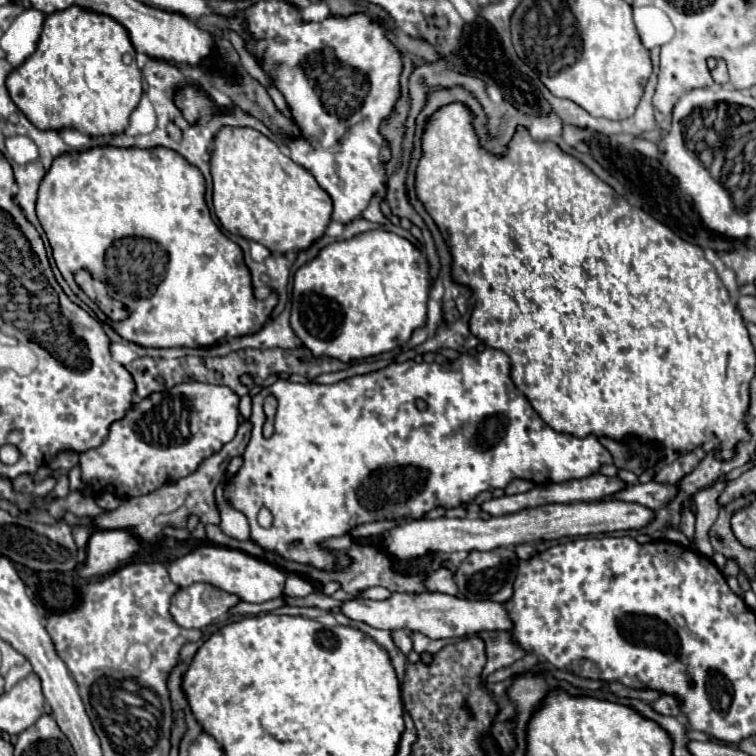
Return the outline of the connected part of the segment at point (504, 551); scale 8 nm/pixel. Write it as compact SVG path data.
M499 547L493 551L471 551L457 569L457 589L467 599L489 599L505 603L513 595L517 567L519 557L511 547Z

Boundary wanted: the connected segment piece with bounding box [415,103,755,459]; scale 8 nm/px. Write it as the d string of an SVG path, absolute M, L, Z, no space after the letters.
M463 103L443 105L427 119L421 135L421 151L423 155L415 171L415 193L451 251L453 281L473 291L475 309L469 319L469 329L489 347L501 349L509 357L513 383L551 429L575 437L587 437L591 433L597 437L607 435L617 441L627 435L637 435L641 439L655 439L663 449L681 453L709 445L719 449L717 457L721 459L729 459L733 455L737 441L749 439L745 413L749 407L749 381L755 377L755 349L749 341L743 317L737 313L737 307L731 303L725 285L721 283L715 267L705 259L701 247L683 241L661 221L643 209L629 205L629 201L617 195L613 187L595 177L587 165L573 155L563 153L557 143L533 141L525 127L517 127L503 157L491 155L479 145L479 137L473 127L473 111Z

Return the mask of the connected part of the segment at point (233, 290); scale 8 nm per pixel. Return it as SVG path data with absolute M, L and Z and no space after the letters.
M91 147L87 151L71 151L53 159L51 169L45 173L39 185L37 217L47 233L53 249L55 263L63 279L71 285L77 297L83 299L83 291L73 281L77 269L93 269L91 275L99 277L103 271L105 247L115 239L119 241L119 253L107 261L107 273L99 277L113 299L135 307L135 313L123 321L111 323L111 327L127 341L143 347L211 347L231 337L255 333L269 319L278 303L275 292L265 300L257 300L251 293L251 273L243 261L243 251L211 219L205 203L205 177L179 153L153 147L153 149L121 149L121 147Z

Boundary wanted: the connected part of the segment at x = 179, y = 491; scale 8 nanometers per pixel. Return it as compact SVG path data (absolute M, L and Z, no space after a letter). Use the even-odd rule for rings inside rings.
M245 421L239 425L237 435L223 447L219 449L219 453L213 453L211 457L207 457L207 461L203 461L203 465L199 465L199 469L175 483L169 483L161 489L157 489L155 493L143 495L143 497L129 497L121 503L119 509L109 511L105 515L95 517L95 529L129 529L131 533L135 533L139 539L143 541L151 541L155 539L165 527L175 525L169 515L175 511L185 511L185 515L197 515L199 517L199 527L195 531L195 537L203 537L203 525L213 523L213 525L220 524L220 514L215 507L215 487L221 479L221 475L225 473L229 461L237 455L241 455L247 447L249 441L249 433L251 433L251 421Z

